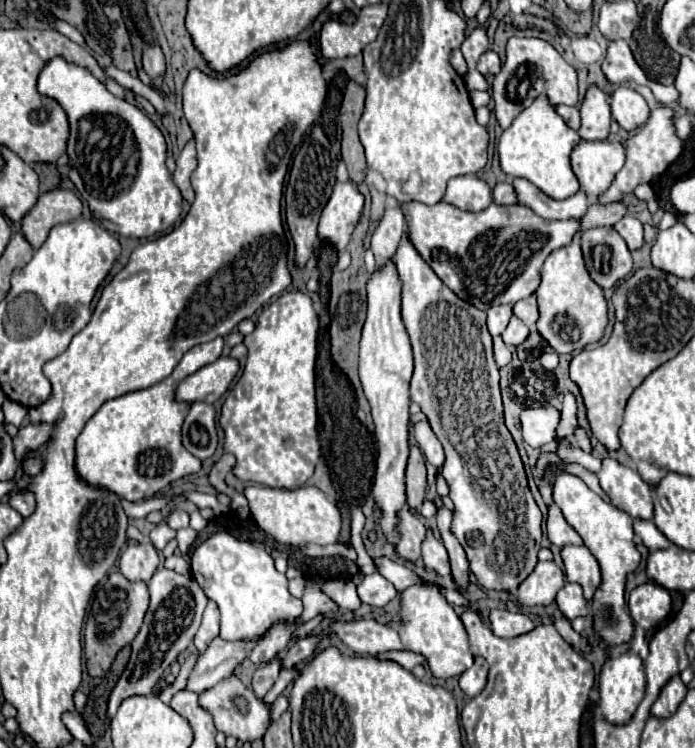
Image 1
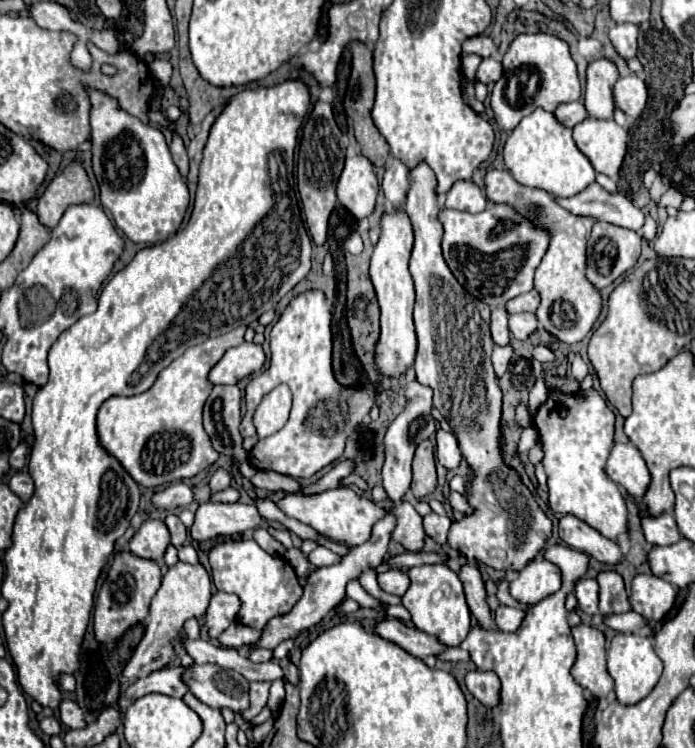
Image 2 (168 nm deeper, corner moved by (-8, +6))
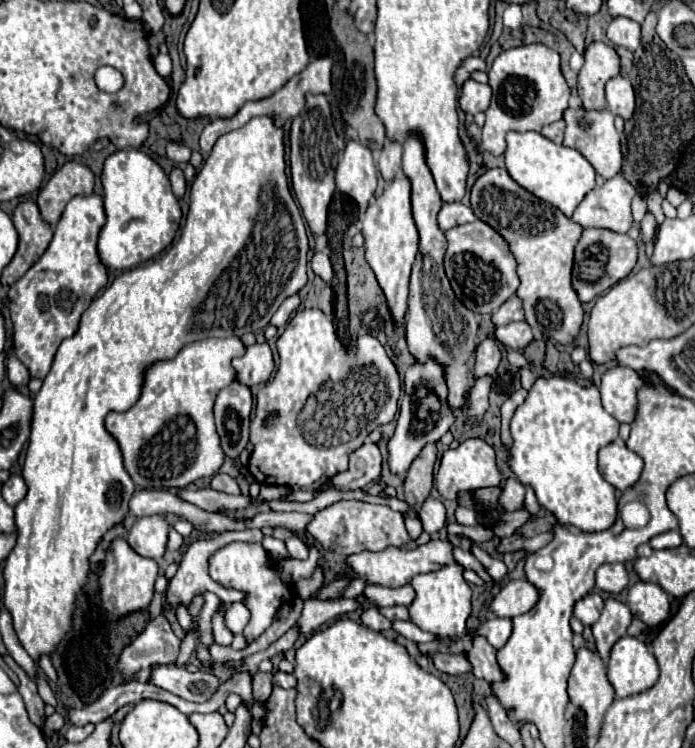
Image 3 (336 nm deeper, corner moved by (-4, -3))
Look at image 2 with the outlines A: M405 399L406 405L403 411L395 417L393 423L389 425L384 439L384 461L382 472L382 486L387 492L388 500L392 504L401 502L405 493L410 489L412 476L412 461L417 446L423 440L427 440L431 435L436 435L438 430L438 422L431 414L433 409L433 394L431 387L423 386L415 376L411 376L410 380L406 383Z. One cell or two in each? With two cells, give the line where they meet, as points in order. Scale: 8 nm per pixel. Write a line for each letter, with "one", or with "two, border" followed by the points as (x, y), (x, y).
A: one

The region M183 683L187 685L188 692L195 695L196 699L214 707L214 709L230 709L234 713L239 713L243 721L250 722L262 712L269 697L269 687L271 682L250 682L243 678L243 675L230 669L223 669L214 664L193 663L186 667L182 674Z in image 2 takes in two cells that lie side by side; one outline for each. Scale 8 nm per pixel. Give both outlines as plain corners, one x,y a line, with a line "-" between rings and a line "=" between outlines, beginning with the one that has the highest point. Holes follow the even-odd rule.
193,663
185,668
182,678
188,692
208,707
220,710
228,707
234,713
241,714
250,705
250,681
237,671
214,664
=
250,682
249,685
249,700
250,705
246,711
241,712
243,721
250,722
262,712
269,697
269,687
271,682

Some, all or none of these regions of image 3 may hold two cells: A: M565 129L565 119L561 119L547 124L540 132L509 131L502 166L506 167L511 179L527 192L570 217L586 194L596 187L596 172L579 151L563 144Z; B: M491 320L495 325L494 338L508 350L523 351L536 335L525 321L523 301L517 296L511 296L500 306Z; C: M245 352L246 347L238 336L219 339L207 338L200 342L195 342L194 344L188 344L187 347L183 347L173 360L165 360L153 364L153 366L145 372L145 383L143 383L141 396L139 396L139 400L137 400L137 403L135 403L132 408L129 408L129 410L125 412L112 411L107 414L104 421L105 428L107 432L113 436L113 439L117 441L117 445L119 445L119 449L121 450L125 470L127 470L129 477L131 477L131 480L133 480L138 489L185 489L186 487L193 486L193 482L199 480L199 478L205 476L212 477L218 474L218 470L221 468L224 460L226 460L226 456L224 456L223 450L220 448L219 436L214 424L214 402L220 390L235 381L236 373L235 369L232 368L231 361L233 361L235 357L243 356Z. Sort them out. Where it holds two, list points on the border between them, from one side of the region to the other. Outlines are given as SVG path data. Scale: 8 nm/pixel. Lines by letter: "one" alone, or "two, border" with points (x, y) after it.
A: two, border (539, 133), (542, 133), (556, 143), (562, 144)
B: two, border (524, 321), (515, 320), (505, 325), (498, 325), (495, 328)
C: one

